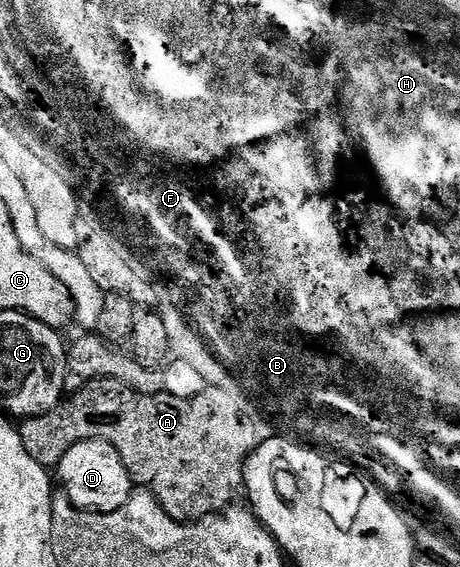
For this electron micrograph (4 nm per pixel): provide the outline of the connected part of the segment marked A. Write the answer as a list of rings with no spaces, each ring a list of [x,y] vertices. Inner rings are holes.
[[[93,381],[71,392],[56,407],[52,407],[52,411],[25,418],[17,430],[24,443],[24,451],[28,451],[36,463],[47,467],[58,466],[62,456],[76,447],[76,443],[108,442],[122,457],[131,482],[151,493],[172,519],[189,523],[231,508],[237,502],[234,500],[238,493],[240,497],[243,492],[246,461],[259,445],[260,436],[241,399],[239,394],[209,387],[192,399],[176,399],[164,391],[156,395],[140,395],[119,381]]]

